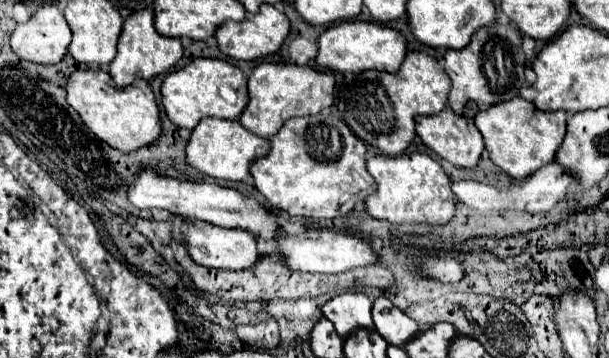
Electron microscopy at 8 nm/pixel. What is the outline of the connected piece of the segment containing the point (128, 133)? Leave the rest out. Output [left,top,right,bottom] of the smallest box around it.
[66,69,160,153]

